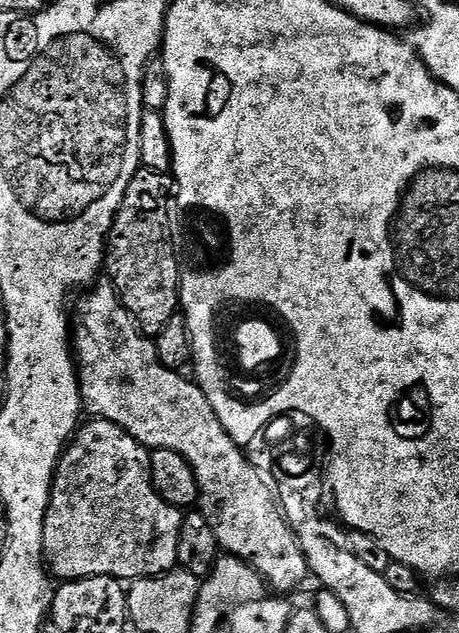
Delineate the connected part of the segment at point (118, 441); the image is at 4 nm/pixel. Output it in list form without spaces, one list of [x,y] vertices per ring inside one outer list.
[[[86,420],[58,463],[49,511],[46,519],[41,519],[45,526],[44,560],[52,576],[62,582],[111,576],[132,583],[137,578],[158,577],[176,570],[181,557],[182,510],[168,505],[157,494],[153,485],[150,450],[116,420],[101,420],[105,421]]]

